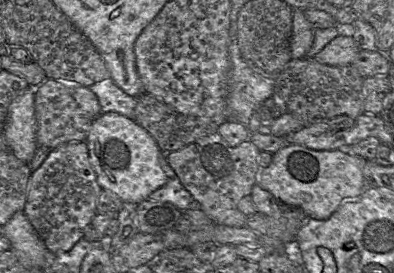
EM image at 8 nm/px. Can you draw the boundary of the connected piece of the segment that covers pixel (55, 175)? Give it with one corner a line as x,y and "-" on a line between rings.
86,142
64,143
52,149
42,165
31,173
24,213
51,252
69,251
84,237
86,226
97,213
101,191

